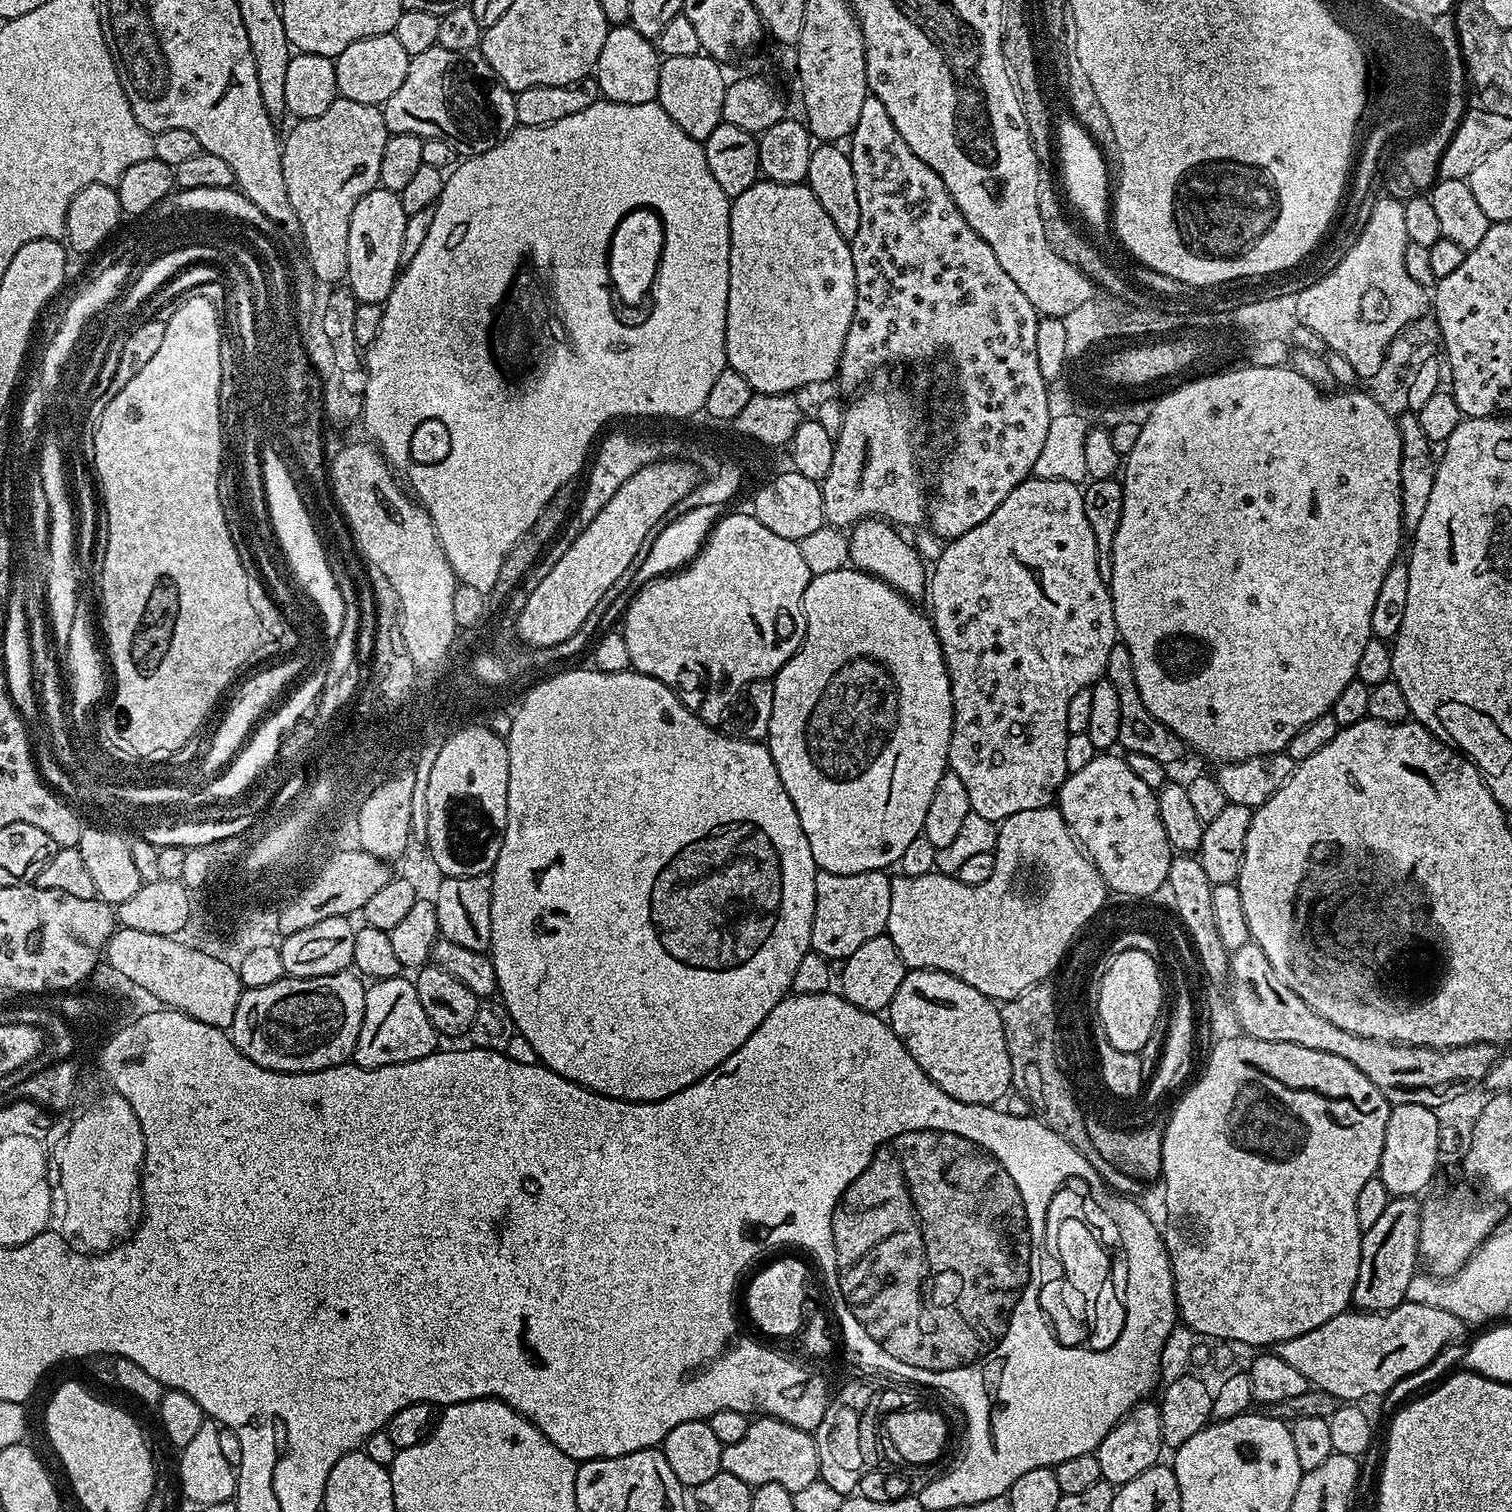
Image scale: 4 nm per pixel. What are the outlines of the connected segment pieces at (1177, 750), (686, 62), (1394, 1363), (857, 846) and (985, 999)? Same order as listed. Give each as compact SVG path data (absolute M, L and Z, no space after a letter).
M1118 642L1110 650L1110 658L1106 658L1106 670L1104 676L1114 682L1114 690L1118 690L1118 703L1122 713L1122 723L1118 725L1119 747L1125 753L1147 754L1149 758L1155 758L1165 766L1173 766L1186 753L1186 745L1174 730L1170 730L1150 710L1146 710L1146 702L1142 702L1142 694L1138 694L1138 682L1134 678L1134 661L1130 659L1130 650L1122 642Z
M707 54L683 58L663 57L658 74L658 90L656 103L690 134L690 138L703 141L714 134L714 130L722 122L722 98L726 98L728 84L724 80L721 61L713 60Z
M1403 1302L1388 1312L1343 1312L1330 1318L1330 1322L1322 1322L1322 1326L1314 1326L1314 1330L1306 1330L1306 1334L1298 1334L1298 1338L1271 1345L1270 1352L1294 1366L1313 1389L1325 1391L1339 1402L1364 1402L1360 1400L1367 1396L1383 1397L1399 1380L1422 1370L1449 1344L1457 1343L1464 1331L1464 1321L1454 1318L1454 1314L1446 1314L1446 1310Z
M855 566L813 576L804 591L804 641L800 649L792 655L790 662L786 662L786 666L782 666L782 670L778 670L771 681L772 709L766 737L768 752L778 770L778 778L782 778L782 786L786 786L786 794L790 794L790 802L794 802L794 810L798 810L802 834L806 834L806 842L810 842L810 854L814 854L814 862L821 872L862 874L891 869L891 864L892 867L899 865L906 846L910 846L910 842L914 842L914 838L923 833L926 810L930 810L934 789L938 787L942 774L949 771L948 751L952 733L950 680L936 637L936 628L931 619L925 613L923 616L916 607L897 588L890 587L884 580L879 580L868 572L861 572Z
M913 968L905 971L902 986L886 1009L886 1019L902 1046L910 1050L910 1058L950 1098L992 1106L1009 1095L1012 1069L1000 1010L997 1001L974 986L945 972Z

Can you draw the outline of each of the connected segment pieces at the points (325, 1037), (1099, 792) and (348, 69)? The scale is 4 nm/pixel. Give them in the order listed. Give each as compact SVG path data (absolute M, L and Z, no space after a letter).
M355 971L318 978L285 975L270 986L244 988L230 1029L236 1049L271 1072L317 1072L349 1063L364 1013L365 981Z
M1097 754L1083 770L1069 772L1068 777L1065 778L1064 784L1060 788L1058 807L1062 814L1062 818L1066 822L1066 826L1071 830L1073 836L1075 836L1076 843L1083 848L1085 856L1091 860L1093 866L1098 870L1100 877L1104 879L1105 888L1111 890L1115 895L1117 892L1120 896L1152 896L1159 888L1161 891L1161 889L1167 885L1174 849L1172 844L1166 838L1166 830L1162 827L1162 818L1158 814L1158 802L1156 801L1157 793L1150 786L1146 786L1146 782L1140 781L1137 776L1134 775L1134 770L1130 770L1127 759L1125 759L1123 755L1112 755L1116 754Z
M391 32L350 42L350 46L346 46L346 50L342 50L342 54L334 58L337 93L350 102L382 106L388 101L390 94L394 94L398 86L402 86L409 59L406 50L402 50L398 38Z

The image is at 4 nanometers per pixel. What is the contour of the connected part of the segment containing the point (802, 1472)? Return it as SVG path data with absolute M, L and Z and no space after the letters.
M773 1416L753 1419L741 1441L724 1445L720 1466L723 1472L742 1478L742 1482L747 1484L755 1486L776 1482L791 1492L802 1490L810 1486L810 1482L820 1479L815 1435Z

